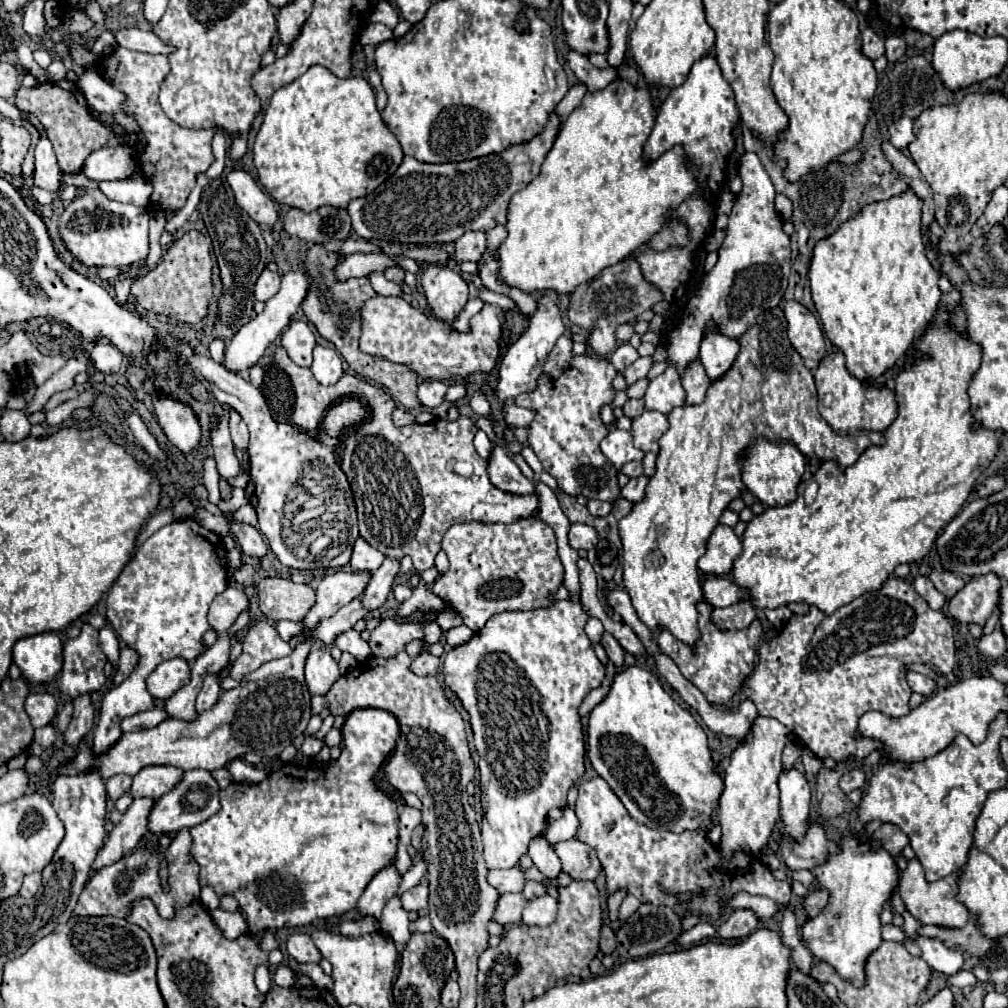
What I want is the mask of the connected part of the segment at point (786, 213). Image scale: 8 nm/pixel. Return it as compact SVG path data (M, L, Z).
M777 194L775 197L775 209L785 221L792 217L792 202L782 194Z

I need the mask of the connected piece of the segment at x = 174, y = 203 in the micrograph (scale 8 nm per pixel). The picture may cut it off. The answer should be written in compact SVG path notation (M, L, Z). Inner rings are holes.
M115 48L111 56L101 56L99 74L123 94L127 94L125 110L139 120L139 126L147 138L147 146L139 156L145 178L153 184L151 210L179 210L195 188L197 174L205 172L213 164L211 138L215 130L187 130L169 120L159 106L159 84L169 72L165 54L143 54L127 48Z

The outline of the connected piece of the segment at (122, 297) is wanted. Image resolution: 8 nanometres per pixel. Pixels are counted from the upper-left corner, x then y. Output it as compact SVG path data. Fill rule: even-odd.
M125 276L125 278L121 278L121 280L117 280L117 282L113 284L115 294L117 294L117 300L119 300L121 304L127 302L127 296L129 296L129 290L131 290L133 282L135 282L135 276Z

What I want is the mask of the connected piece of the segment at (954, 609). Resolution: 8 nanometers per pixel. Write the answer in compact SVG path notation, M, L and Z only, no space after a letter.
M995 574L971 578L967 586L947 602L949 614L963 626L979 624L983 628L999 602L999 582Z

